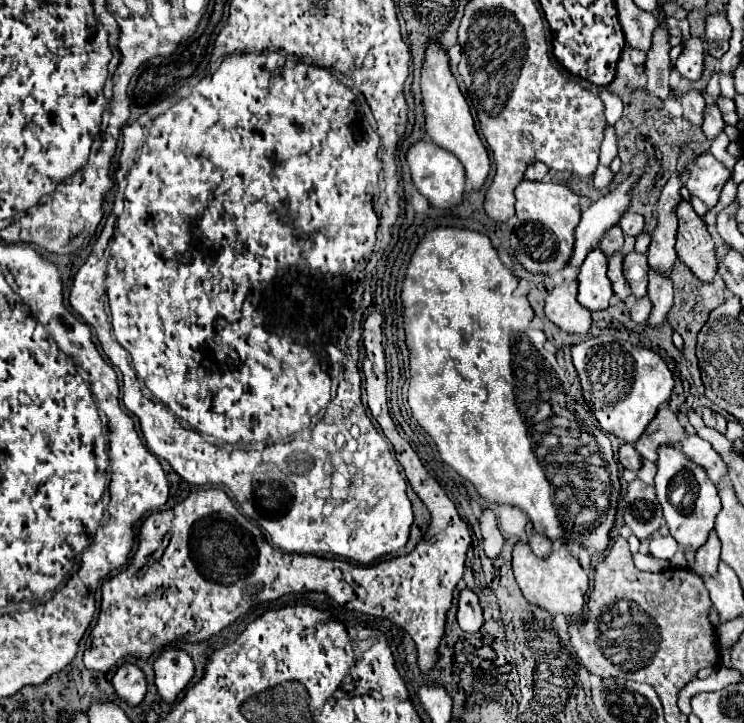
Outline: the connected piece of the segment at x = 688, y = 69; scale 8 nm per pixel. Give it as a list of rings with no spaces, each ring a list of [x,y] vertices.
[[[690,38],[684,42],[684,50],[676,60],[676,70],[686,80],[700,80],[704,70],[704,44],[698,38]]]

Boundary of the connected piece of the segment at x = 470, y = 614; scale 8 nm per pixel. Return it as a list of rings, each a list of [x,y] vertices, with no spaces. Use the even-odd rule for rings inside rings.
[[[468,588],[462,590],[460,598],[458,598],[458,624],[464,632],[470,632],[470,634],[480,632],[480,628],[484,624],[482,606],[478,602],[478,596]]]

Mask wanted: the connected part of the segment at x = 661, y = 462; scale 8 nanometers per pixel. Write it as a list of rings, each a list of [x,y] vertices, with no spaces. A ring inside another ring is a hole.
[[[662,444],[658,448],[656,466],[658,466],[656,494],[662,506],[666,526],[670,528],[672,536],[678,540],[682,548],[698,550],[706,542],[708,532],[714,528],[716,514],[722,508],[718,488],[712,480],[708,480],[708,474],[704,474],[704,468],[696,466],[678,446]]]

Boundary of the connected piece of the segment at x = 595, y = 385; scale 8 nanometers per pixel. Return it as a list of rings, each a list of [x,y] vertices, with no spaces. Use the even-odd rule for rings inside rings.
[[[612,336],[588,338],[580,344],[574,344],[572,362],[582,382],[584,400],[594,410],[600,430],[630,444],[642,436],[658,406],[670,400],[674,390],[672,372],[656,352],[616,340]]]

